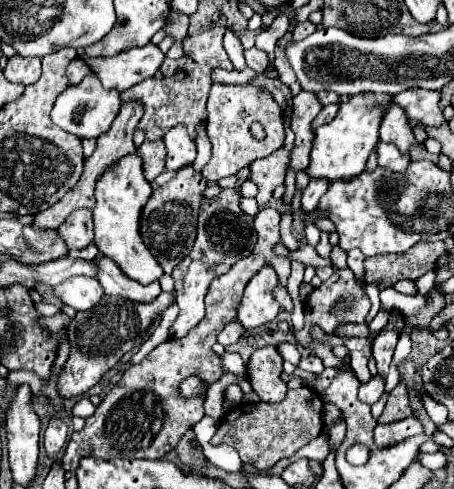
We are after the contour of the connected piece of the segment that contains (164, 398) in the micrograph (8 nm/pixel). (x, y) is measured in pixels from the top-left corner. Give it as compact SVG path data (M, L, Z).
M264 210L264 214L258 212L256 220L254 220L254 228L258 232L258 242L252 250L250 256L242 258L240 262L236 262L226 274L218 276L212 284L210 290L206 294L206 316L202 318L202 322L198 326L194 326L184 338L178 340L166 340L164 344L156 346L140 364L130 366L118 384L114 384L114 388L106 394L106 398L98 404L94 416L90 416L86 420L86 426L80 432L74 432L68 446L66 446L66 454L62 458L62 466L64 470L76 470L80 460L86 456L94 456L94 458L102 458L110 460L112 458L150 458L150 460L160 460L164 454L168 454L170 450L174 450L174 446L178 444L178 440L182 438L182 434L194 426L196 422L200 422L204 418L204 408L202 408L202 398L178 398L178 384L190 376L190 374L198 374L200 378L204 378L208 384L220 380L224 376L224 368L222 368L222 358L218 354L214 354L212 346L216 344L216 336L218 332L222 332L222 328L236 316L238 310L238 300L242 300L242 292L246 288L246 284L250 282L250 278L264 266L264 264L272 264L280 276L282 288L288 290L288 278L292 272L292 258L290 256L278 256L274 254L274 246L282 242L280 238L280 212L278 210Z

